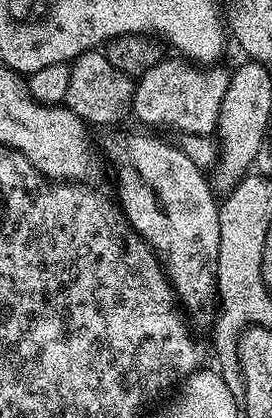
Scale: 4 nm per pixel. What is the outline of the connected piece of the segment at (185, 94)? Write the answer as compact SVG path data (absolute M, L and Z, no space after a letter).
M161 59L156 63L156 67L152 67L152 71L137 78L133 116L138 116L146 125L171 129L172 132L182 133L181 135L186 137L213 134L218 128L218 112L224 99L224 88L210 89L210 77L206 71L199 71L181 60L178 61Z

